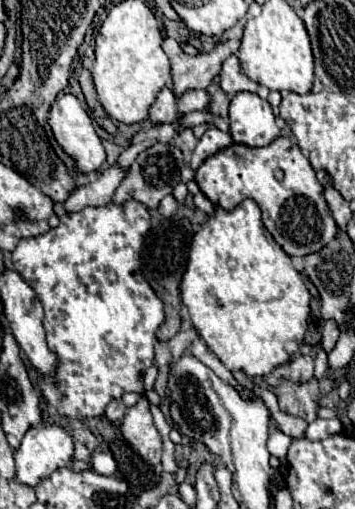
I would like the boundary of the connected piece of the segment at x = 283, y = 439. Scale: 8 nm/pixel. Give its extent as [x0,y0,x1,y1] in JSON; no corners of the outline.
[267,425,291,457]

